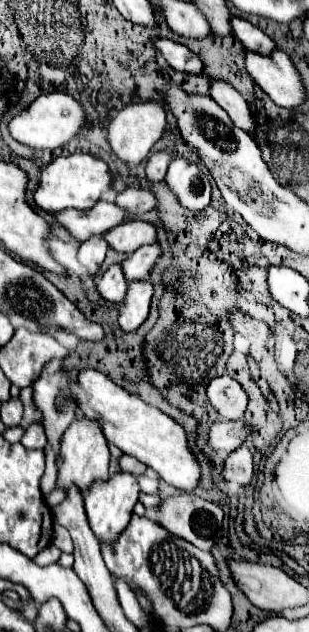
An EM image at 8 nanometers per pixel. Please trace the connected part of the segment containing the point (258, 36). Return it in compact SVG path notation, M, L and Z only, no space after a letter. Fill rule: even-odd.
M235 16L231 26L233 26L233 34L243 42L243 46L247 46L247 50L257 54L271 54L273 50L277 50L277 44L273 42L273 38L269 38L263 30L259 30L251 22Z

